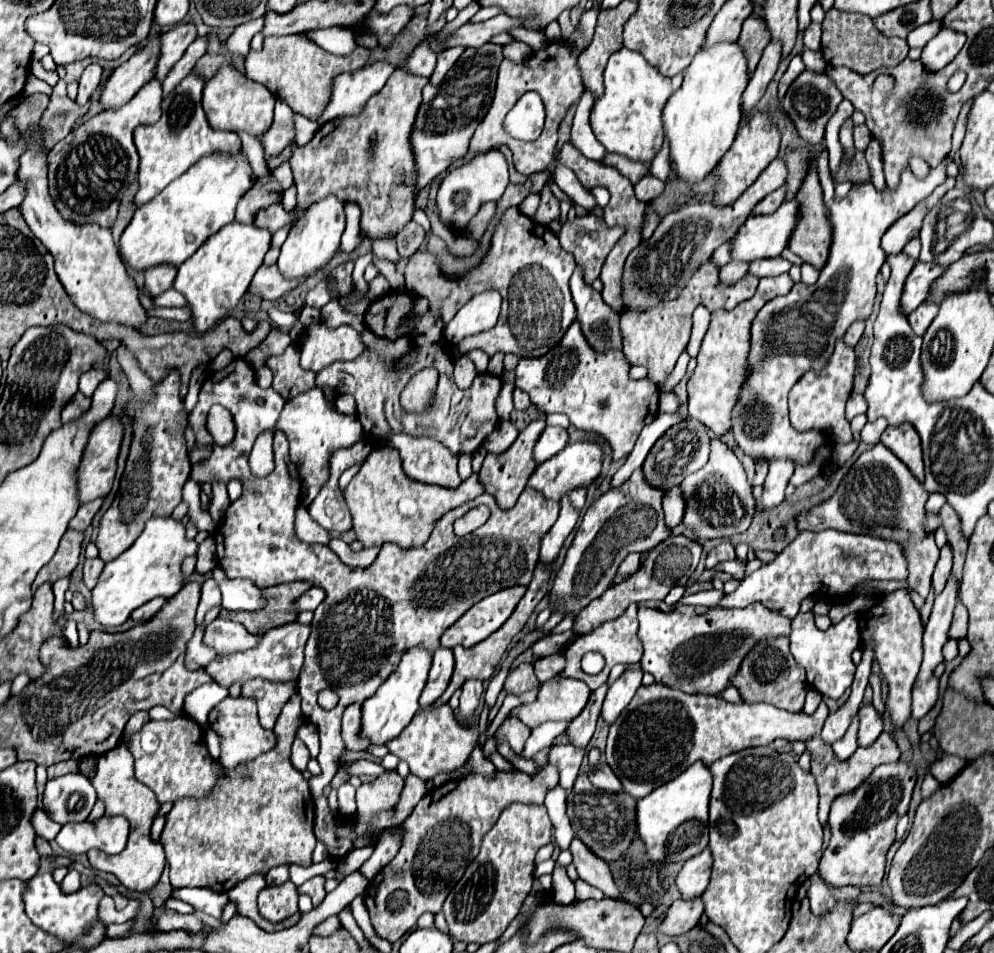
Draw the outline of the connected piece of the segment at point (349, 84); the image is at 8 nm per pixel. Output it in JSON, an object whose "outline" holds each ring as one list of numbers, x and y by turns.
{"outline":[[378,61,356,73,342,73,334,77,330,101,320,113,318,125,332,121,336,117,356,117,358,113,362,113,366,101,384,87,392,71,394,65]]}

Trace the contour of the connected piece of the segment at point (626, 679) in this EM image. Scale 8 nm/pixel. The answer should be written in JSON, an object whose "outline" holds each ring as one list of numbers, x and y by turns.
{"outline":[[624,671,620,679,608,689,608,695,602,705,602,719,612,725,622,709,632,701,638,685,642,685,642,671]]}

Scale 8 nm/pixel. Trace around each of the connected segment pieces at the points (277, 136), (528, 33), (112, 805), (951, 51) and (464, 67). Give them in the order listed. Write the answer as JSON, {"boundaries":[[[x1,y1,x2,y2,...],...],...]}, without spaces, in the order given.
{"boundaries":[[[278,99,276,101,276,111,274,111,274,123,268,129,268,133,260,139,264,149,266,149,266,159,270,155,280,153,290,141,294,139,294,127,292,127,292,109,288,107,286,101]],[[520,27,520,29,510,29,510,33,518,39,518,41,526,41,532,51,538,51,538,49,544,49,548,45,548,39,542,31,534,31,534,29,526,29,526,27]],[[118,745,118,749,112,749,110,753,104,753,98,759,98,767,96,767,96,775,92,777,92,785,98,793,98,799,104,801,106,807,106,817,114,817,114,815,122,815,130,821,130,837,128,837,128,845,122,853,118,855,106,855,106,853,88,853,90,865,94,869,100,871,108,871,114,873,120,883,128,889,134,891,148,891,158,879,160,873,164,869,164,849,160,843,154,843,150,839,150,827,152,821,158,813,158,801,154,797,154,793,150,793,150,789,146,789,142,783,136,781,134,777,134,761,130,757,130,751,126,749,126,745]],[[942,27,940,33,926,43,920,59,930,71,938,71,956,57,956,53,962,49,964,41,966,41,964,33,956,33,948,27]],[[486,43,478,49,466,49,458,63,454,63,454,67,446,73,440,85,424,87,422,105,418,109,418,117,410,135,416,165,416,193,422,191,436,175,446,171,450,163,466,155,472,133,476,125,484,119,486,107,494,97,498,65,504,59,502,49,502,45,494,43]]]}

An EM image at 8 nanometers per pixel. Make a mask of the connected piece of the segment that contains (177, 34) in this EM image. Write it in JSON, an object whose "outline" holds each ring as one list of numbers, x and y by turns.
{"outline":[[176,25,160,35,160,57,156,61,154,79,164,81,168,71,174,67,174,63,184,55,186,47,196,39,196,27,194,25]]}

